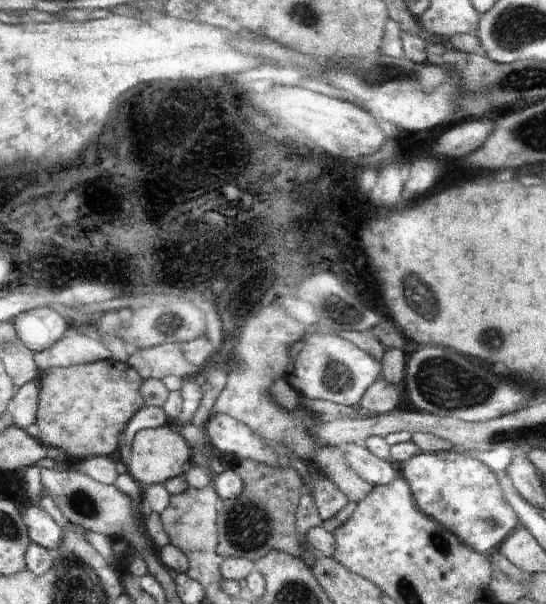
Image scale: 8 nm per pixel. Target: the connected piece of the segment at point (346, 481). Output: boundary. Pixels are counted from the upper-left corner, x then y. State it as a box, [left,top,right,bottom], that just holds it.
[312,446,374,502]

